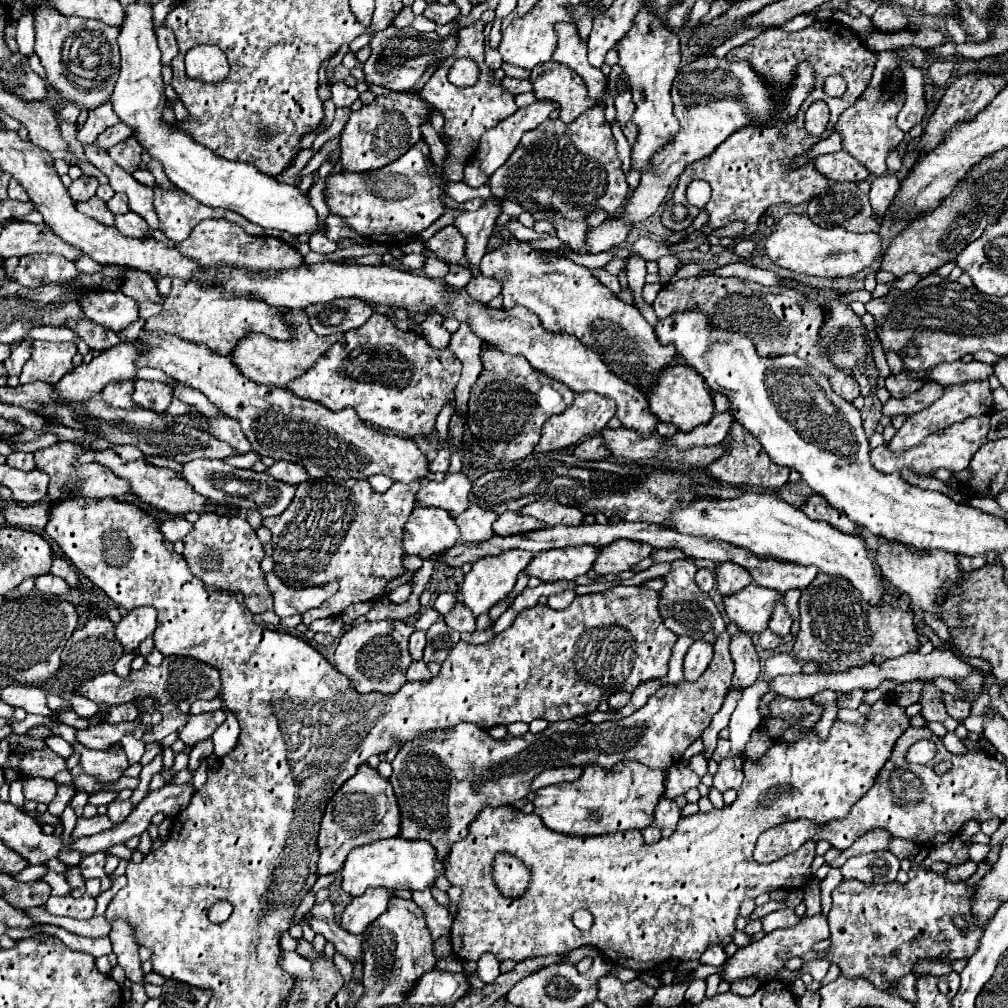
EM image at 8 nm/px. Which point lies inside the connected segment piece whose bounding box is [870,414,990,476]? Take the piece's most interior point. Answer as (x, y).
(953, 448)

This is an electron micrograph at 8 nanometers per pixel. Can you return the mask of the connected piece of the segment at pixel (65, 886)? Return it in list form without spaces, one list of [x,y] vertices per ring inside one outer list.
[[[48,870],[48,874],[44,876],[44,882],[48,882],[48,884],[50,884],[52,895],[67,895],[72,892],[70,884],[66,882],[66,878],[64,878],[62,874],[56,874],[56,872],[52,872],[52,870]]]

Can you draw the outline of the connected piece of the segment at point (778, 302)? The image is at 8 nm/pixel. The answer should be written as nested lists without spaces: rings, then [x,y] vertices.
[[[702,276],[702,278],[686,278],[662,288],[654,300],[654,310],[658,318],[668,318],[676,312],[686,310],[702,310],[714,328],[732,330],[740,336],[748,336],[754,340],[754,346],[760,356],[782,356],[794,354],[808,362],[812,368],[820,370],[828,382],[832,384],[834,392],[844,400],[852,402],[860,396],[858,382],[848,376],[832,370],[832,364],[824,358],[822,350],[816,350],[816,336],[820,330],[820,322],[824,322],[824,314],[818,302],[810,298],[802,298],[796,290],[782,288],[782,286],[762,286],[756,282],[740,280],[740,278],[720,278],[720,276]]]

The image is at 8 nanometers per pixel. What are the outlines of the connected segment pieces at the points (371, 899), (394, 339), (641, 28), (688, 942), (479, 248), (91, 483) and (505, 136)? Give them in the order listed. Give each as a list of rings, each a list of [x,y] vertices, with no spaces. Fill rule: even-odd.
[[[380,888],[380,890],[366,890],[366,894],[352,898],[352,902],[346,906],[342,914],[340,926],[350,934],[362,934],[364,928],[388,908],[390,896],[392,890]]]
[[[374,312],[364,326],[348,332],[304,376],[290,382],[288,390],[292,390],[300,398],[312,398],[314,402],[320,402],[332,410],[344,410],[346,406],[350,406],[366,424],[388,428],[406,436],[416,436],[434,428],[436,416],[446,404],[450,404],[456,412],[454,388],[460,380],[460,372],[462,362],[452,354],[450,348],[432,348],[420,334],[414,334],[410,330],[396,330],[394,322],[388,316]]]
[[[642,10],[634,20],[632,30],[616,44],[616,50],[620,54],[618,64],[630,78],[632,100],[636,104],[632,122],[638,126],[638,136],[632,144],[632,168],[646,172],[652,168],[654,154],[658,154],[678,130],[676,116],[672,114],[670,88],[680,66],[680,40],[678,34],[668,30],[654,12]]]
[[[876,702],[868,714],[868,724],[862,728],[848,722],[834,722],[826,740],[806,730],[794,744],[776,742],[762,758],[754,762],[750,758],[744,760],[744,780],[738,788],[738,798],[730,806],[684,816],[670,838],[660,838],[654,844],[646,844],[636,830],[608,836],[564,836],[548,830],[540,816],[524,814],[514,806],[484,808],[470,824],[466,838],[456,842],[448,854],[448,870],[444,876],[452,886],[462,888],[460,910],[450,930],[454,954],[462,960],[478,960],[484,952],[492,952],[500,962],[520,962],[536,956],[566,954],[580,946],[594,946],[602,950],[610,962],[640,974],[658,968],[670,958],[698,960],[708,946],[726,946],[732,942],[736,932],[734,922],[744,900],[756,900],[762,892],[778,888],[796,890],[812,880],[815,841],[807,841],[796,852],[764,866],[752,858],[754,840],[770,826],[786,820],[808,818],[824,826],[830,820],[844,818],[848,808],[872,788],[880,768],[890,758],[896,740],[906,728],[908,718],[904,708],[892,702]],[[500,852],[522,858],[530,870],[530,884],[518,898],[504,896],[494,882],[494,858]],[[578,908],[590,910],[594,916],[594,924],[588,932],[578,930],[572,922],[572,914]]]
[[[488,200],[480,210],[476,212],[462,210],[454,218],[454,226],[466,240],[466,260],[468,260],[468,270],[472,278],[480,276],[480,260],[486,254],[486,246],[498,214],[500,214],[500,208]]]
[[[56,442],[54,446],[42,448],[34,452],[34,460],[36,460],[36,468],[44,470],[50,476],[50,484],[48,484],[48,500],[56,502],[56,500],[64,500],[68,496],[88,496],[88,498],[120,498],[124,496],[130,486],[126,480],[122,480],[120,476],[116,476],[114,472],[110,472],[110,468],[98,464],[98,462],[80,462],[80,456],[84,454],[84,448],[74,444],[74,442]]]
[[[538,100],[526,108],[518,108],[510,118],[488,130],[488,134],[484,134],[476,150],[476,158],[480,160],[480,170],[486,176],[494,174],[494,170],[500,164],[504,164],[508,156],[514,152],[522,134],[544,122],[552,110],[554,102]]]

